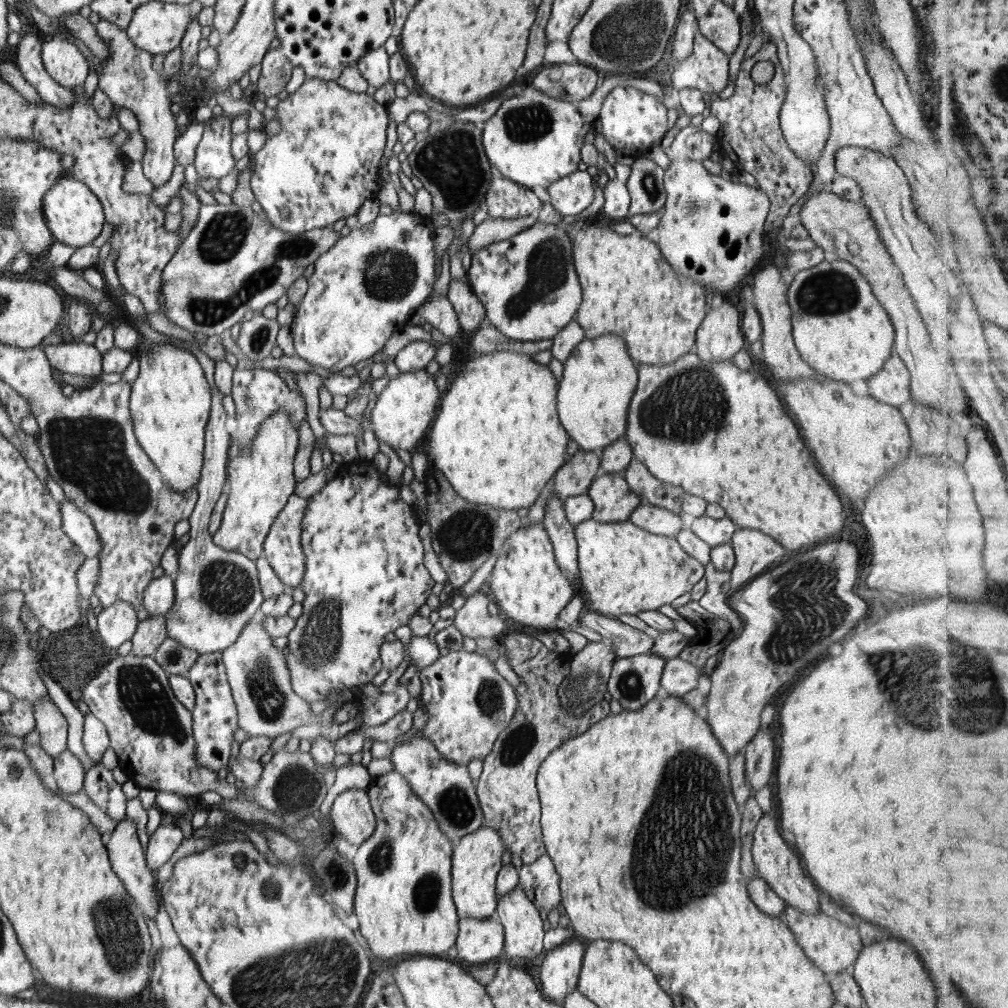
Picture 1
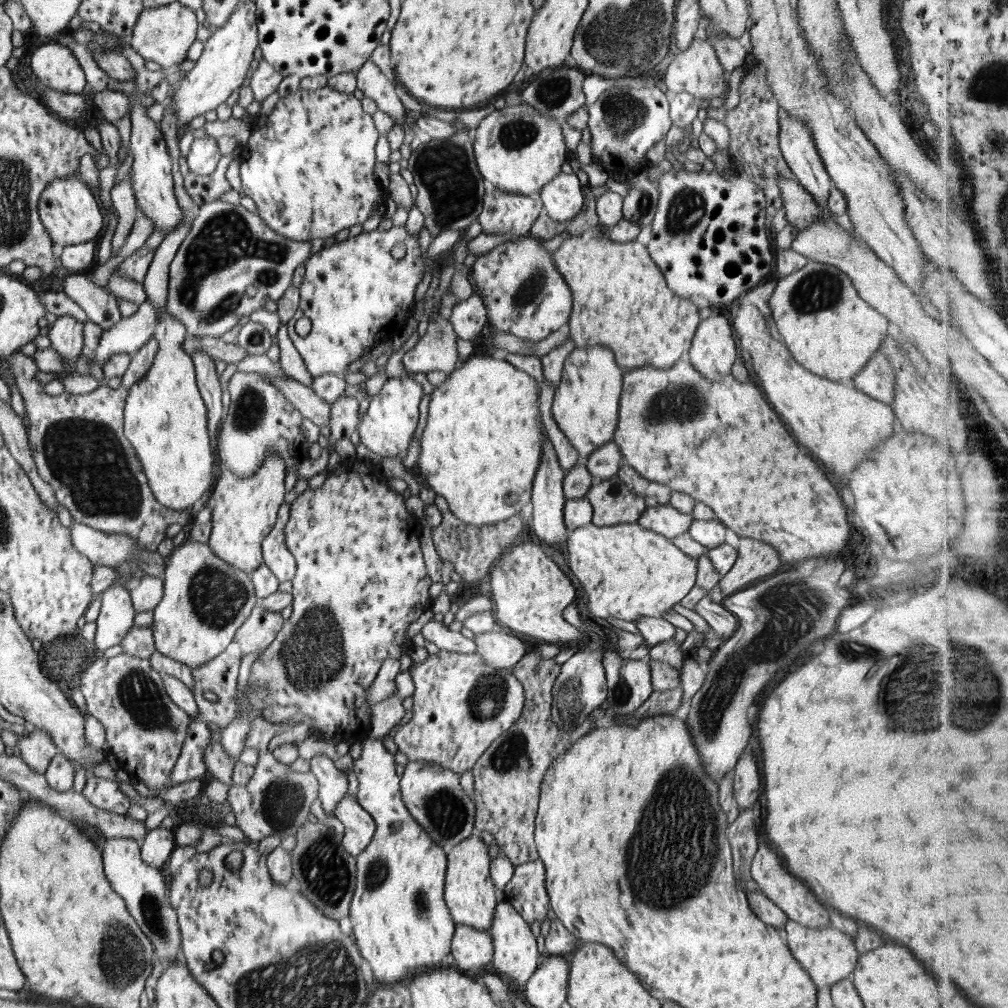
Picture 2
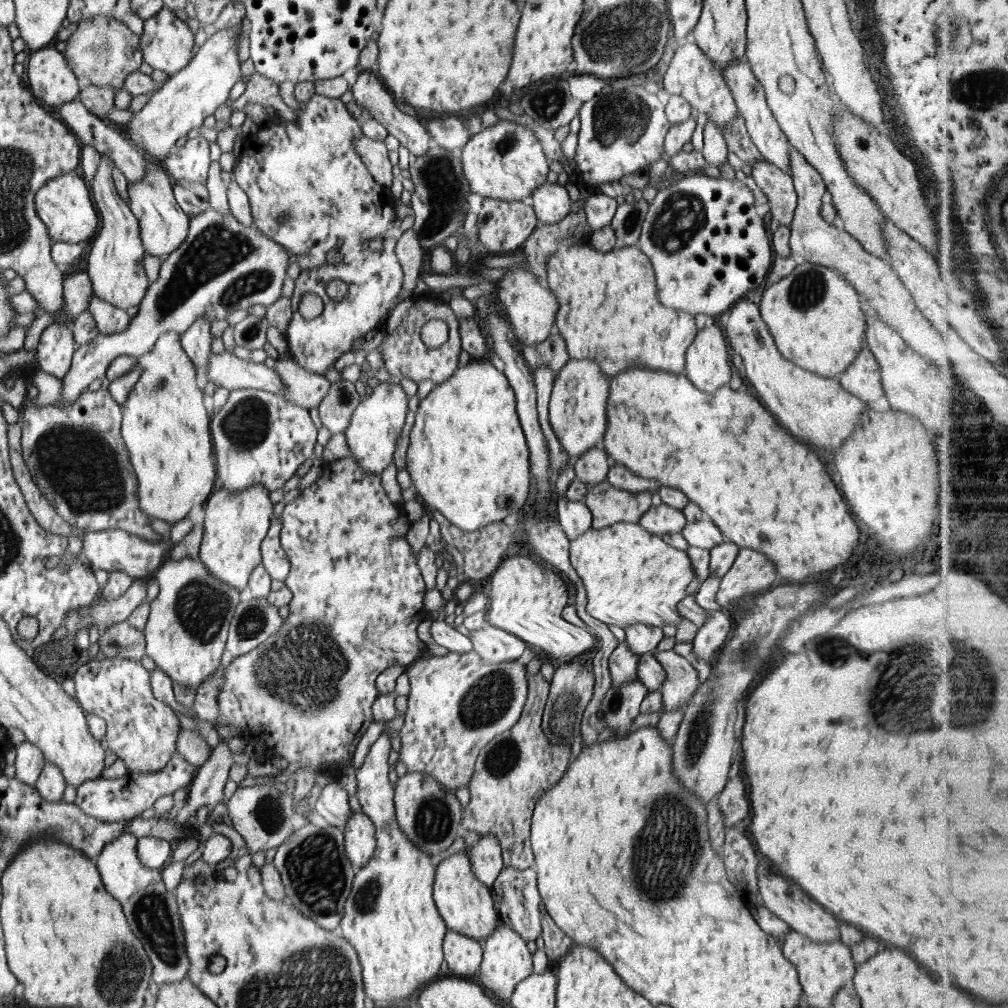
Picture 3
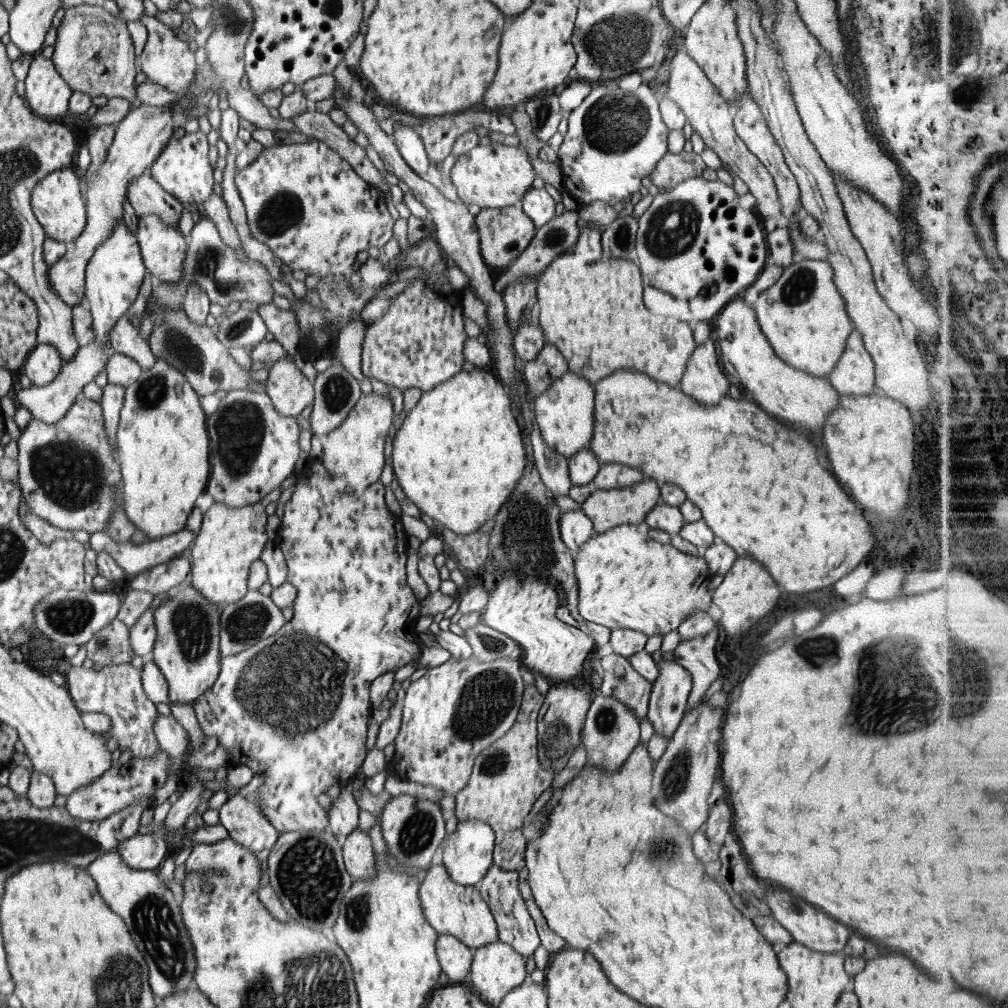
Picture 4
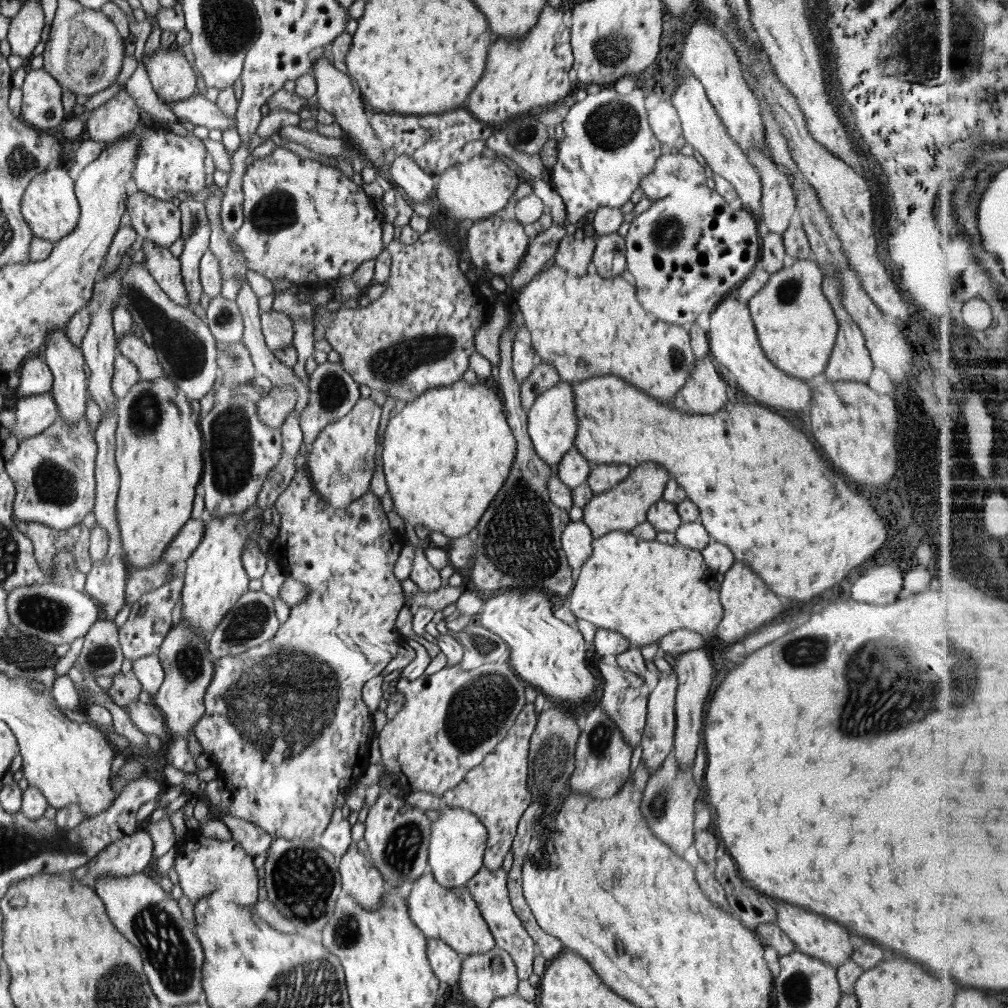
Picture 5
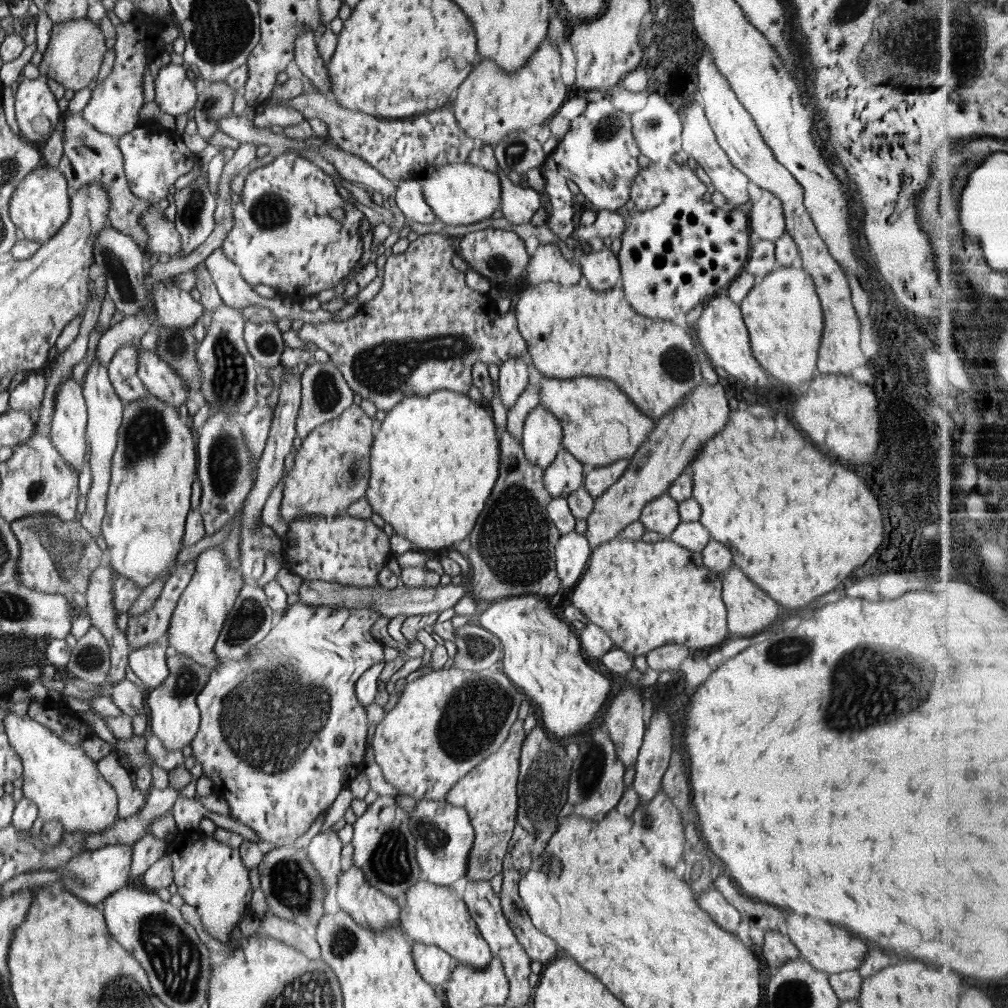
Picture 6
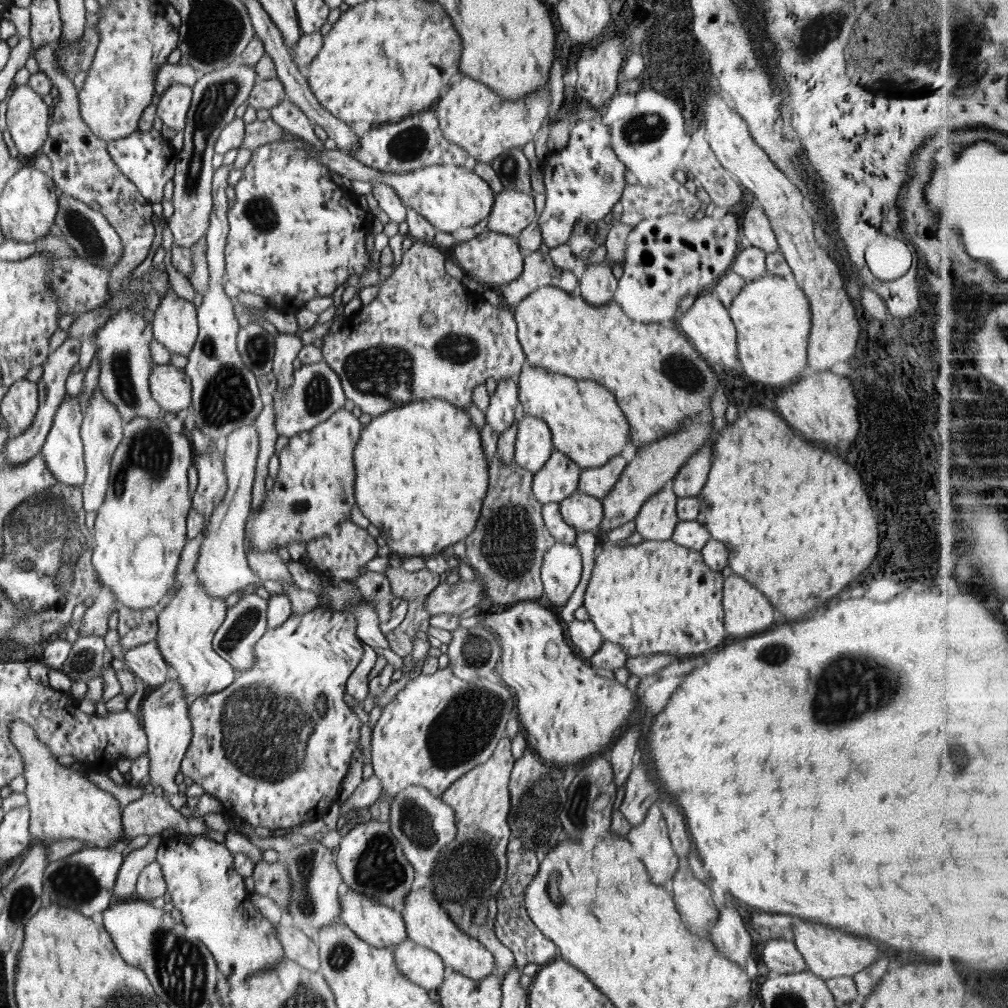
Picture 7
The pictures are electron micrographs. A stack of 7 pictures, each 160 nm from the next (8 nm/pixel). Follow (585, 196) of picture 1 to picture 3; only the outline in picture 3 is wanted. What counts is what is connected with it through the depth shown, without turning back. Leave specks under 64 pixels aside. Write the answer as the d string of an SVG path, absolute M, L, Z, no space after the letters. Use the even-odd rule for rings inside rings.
M546 182L531 194L529 203L542 222L556 224L571 212L573 201L564 185Z

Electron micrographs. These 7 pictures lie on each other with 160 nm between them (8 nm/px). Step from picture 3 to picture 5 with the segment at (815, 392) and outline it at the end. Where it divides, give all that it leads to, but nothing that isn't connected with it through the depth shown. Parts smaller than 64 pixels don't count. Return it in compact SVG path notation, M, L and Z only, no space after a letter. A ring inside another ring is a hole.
M727 296L717 304L710 315L710 329L707 332L710 350L709 354L715 358L725 371L727 377L736 380L736 384L756 398L758 402L782 410L800 412L811 406L813 390L804 379L794 378L780 370L765 355L758 340L755 324L751 319L751 312L747 303L738 301L733 296Z

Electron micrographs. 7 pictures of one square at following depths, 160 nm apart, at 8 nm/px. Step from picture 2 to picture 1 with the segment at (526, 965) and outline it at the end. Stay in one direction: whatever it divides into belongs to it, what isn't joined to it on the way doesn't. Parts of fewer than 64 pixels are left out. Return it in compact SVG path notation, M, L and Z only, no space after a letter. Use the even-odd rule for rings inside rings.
M517 886L506 895L499 896L495 917L503 924L505 943L502 958L506 961L514 963L514 965L523 965L524 960L532 960L542 952L545 937L544 921L542 921L540 911L528 898L524 889Z

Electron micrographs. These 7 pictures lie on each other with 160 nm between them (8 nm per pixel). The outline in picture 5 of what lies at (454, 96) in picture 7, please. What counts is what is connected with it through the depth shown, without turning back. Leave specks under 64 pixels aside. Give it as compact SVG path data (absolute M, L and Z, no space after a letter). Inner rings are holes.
M546 5L542 8L542 14L540 14L534 30L530 30L530 34L526 34L518 42L506 42L502 38L490 48L484 75L474 90L471 90L464 108L470 111L480 122L500 130L509 122L527 115L530 110L544 108L544 106L556 106L574 89L569 78L574 59L570 44L570 28L564 24L562 7Z

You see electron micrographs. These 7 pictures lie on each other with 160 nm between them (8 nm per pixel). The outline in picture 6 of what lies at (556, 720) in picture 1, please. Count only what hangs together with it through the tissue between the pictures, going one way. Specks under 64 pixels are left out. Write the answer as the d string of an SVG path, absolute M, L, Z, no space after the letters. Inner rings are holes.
M516 719L511 726L506 740L498 747L494 754L490 754L480 765L475 766L468 774L465 774L448 792L444 800L452 806L459 806L467 810L470 822L472 823L475 839L472 850L469 854L466 878L490 881L493 876L503 872L504 857L507 853L508 845L513 835L513 830L517 827L518 795L517 784L520 774L518 764L522 743L525 741L524 721Z

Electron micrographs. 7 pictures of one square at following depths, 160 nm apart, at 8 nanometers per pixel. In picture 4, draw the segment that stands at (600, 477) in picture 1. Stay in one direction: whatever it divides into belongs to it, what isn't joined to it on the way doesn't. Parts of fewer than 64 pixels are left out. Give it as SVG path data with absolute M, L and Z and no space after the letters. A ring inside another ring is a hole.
M646 478L644 481L634 484L632 487L611 490L596 490L581 505L582 511L593 524L597 533L606 532L608 529L621 525L639 525L645 521L646 516L660 502L661 492L656 481Z

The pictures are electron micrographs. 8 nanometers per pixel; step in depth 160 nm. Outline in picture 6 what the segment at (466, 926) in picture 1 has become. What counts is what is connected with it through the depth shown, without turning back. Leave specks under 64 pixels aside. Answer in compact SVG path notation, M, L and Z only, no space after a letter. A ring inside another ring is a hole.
M412 942L412 956L418 974L428 984L434 986L445 985L450 979L450 964L452 957L438 946Z

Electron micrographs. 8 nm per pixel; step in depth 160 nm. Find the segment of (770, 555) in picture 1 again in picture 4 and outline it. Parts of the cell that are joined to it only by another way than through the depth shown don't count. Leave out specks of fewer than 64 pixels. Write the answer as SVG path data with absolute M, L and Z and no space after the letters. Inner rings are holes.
M738 557L732 568L724 575L722 583L713 592L712 600L722 610L722 618L717 623L727 636L736 636L756 626L774 608L780 592L768 569L748 557Z

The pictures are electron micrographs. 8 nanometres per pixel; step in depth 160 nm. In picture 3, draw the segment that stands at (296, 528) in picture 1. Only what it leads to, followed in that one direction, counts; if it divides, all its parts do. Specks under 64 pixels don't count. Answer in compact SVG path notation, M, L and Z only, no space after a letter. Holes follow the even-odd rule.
M274 517L261 545L261 564L272 579L284 581L289 575L291 564L281 546L281 529L281 518Z

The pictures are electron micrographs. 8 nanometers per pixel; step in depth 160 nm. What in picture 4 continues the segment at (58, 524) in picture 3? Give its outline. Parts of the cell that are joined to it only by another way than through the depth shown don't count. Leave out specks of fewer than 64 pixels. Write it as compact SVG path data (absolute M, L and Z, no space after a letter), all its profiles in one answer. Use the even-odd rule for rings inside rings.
M24 497L21 500L20 506L21 522L33 532L34 535L46 546L54 545L54 542L59 542L59 538L85 540L88 547L87 536L83 532L75 532L74 530L62 530L60 528L50 526L44 518L40 518L28 508L28 504L24 502Z

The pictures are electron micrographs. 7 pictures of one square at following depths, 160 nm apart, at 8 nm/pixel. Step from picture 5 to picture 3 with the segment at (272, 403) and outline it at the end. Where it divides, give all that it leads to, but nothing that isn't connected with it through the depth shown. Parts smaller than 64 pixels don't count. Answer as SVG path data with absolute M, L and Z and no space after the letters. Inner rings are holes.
M276 355L274 368L286 385L284 398L298 406L318 407L330 390L331 382L324 375L302 368L290 355Z

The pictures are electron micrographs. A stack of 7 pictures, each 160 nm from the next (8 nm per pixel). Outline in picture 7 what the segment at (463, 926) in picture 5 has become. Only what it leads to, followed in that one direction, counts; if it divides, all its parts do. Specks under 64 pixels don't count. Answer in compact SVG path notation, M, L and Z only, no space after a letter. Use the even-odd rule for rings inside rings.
M431 885L421 889L412 888L405 896L405 907L401 915L405 922L407 938L438 953L444 966L472 980L482 980L492 974L495 967L492 952L488 951L478 939L468 936L458 928L444 908L444 904L438 900Z

